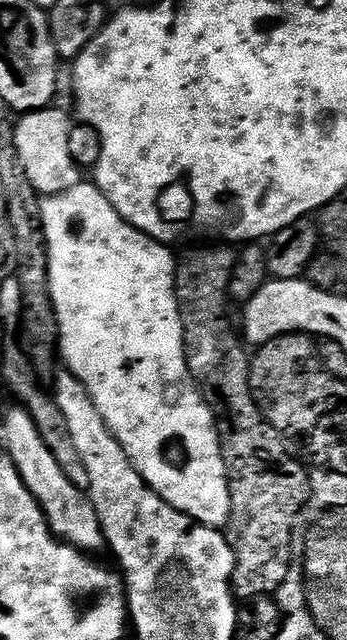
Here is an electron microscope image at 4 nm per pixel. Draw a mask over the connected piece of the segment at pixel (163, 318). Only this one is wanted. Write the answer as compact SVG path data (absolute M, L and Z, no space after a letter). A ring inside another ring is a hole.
M80 181L77 186L60 195L49 195L43 199L41 217L45 225L45 237L49 249L49 289L53 297L53 305L59 322L59 346L61 359L65 362L66 370L71 371L87 387L93 405L97 405L97 413L105 421L105 425L115 434L115 440L129 457L129 461L141 476L159 496L173 509L185 513L189 518L204 523L207 527L226 528L231 521L231 494L227 484L227 470L223 460L223 451L219 447L219 428L215 425L215 415L203 400L203 393L195 385L195 378L187 367L187 346L183 340L183 322L179 312L179 302L175 296L175 264L176 256L171 256L172 248L165 243L151 239L144 231L138 231L129 225L113 209L107 200L91 181ZM71 219L79 222L79 231L71 231Z

